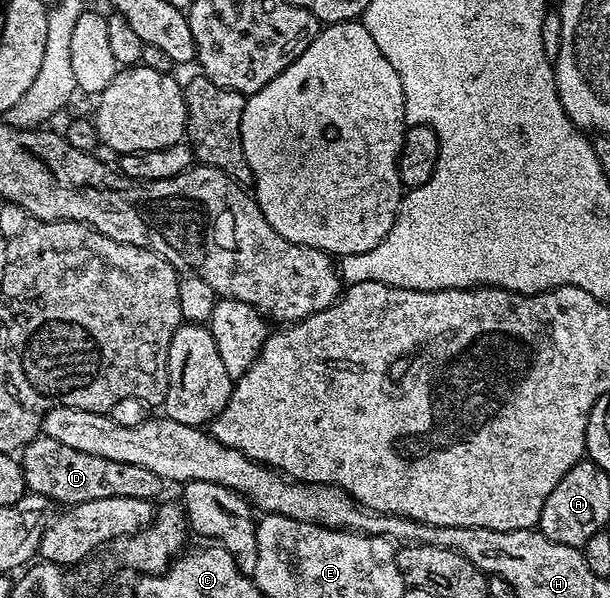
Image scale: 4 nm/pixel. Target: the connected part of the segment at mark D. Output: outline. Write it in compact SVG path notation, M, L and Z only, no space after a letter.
M43 437L31 439L22 449L19 460L24 468L25 488L56 505L98 501L98 497L134 497L149 501L161 498L162 480L150 473L150 469L126 465L122 461L106 461L106 457L94 457L90 453L78 453L78 449L70 449L70 445L60 445L58 441Z

